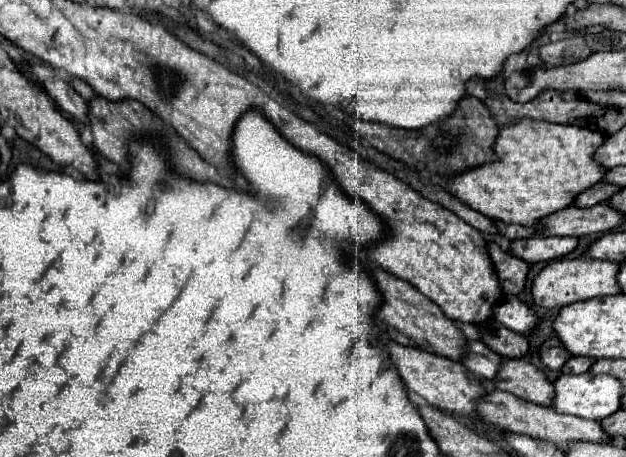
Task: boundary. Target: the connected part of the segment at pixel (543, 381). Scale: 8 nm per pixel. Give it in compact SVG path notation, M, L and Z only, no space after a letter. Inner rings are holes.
M503 360L495 384L499 390L541 406L551 406L551 398L555 398L553 382L547 380L543 370L525 360Z

